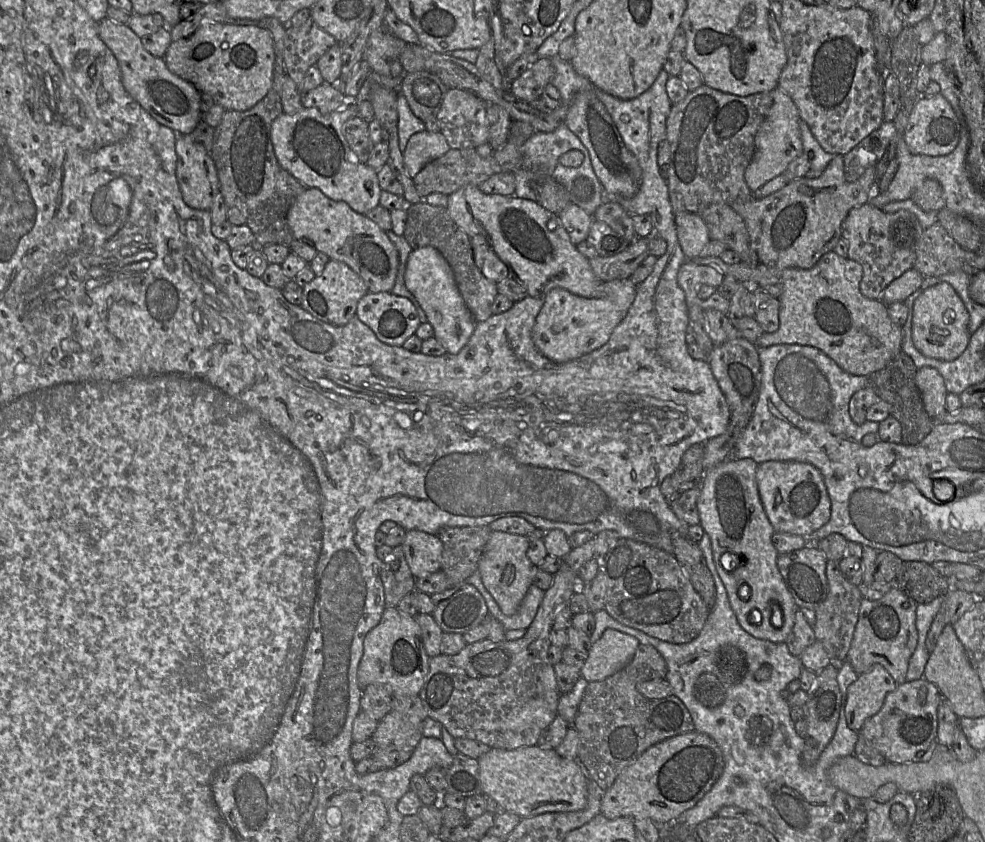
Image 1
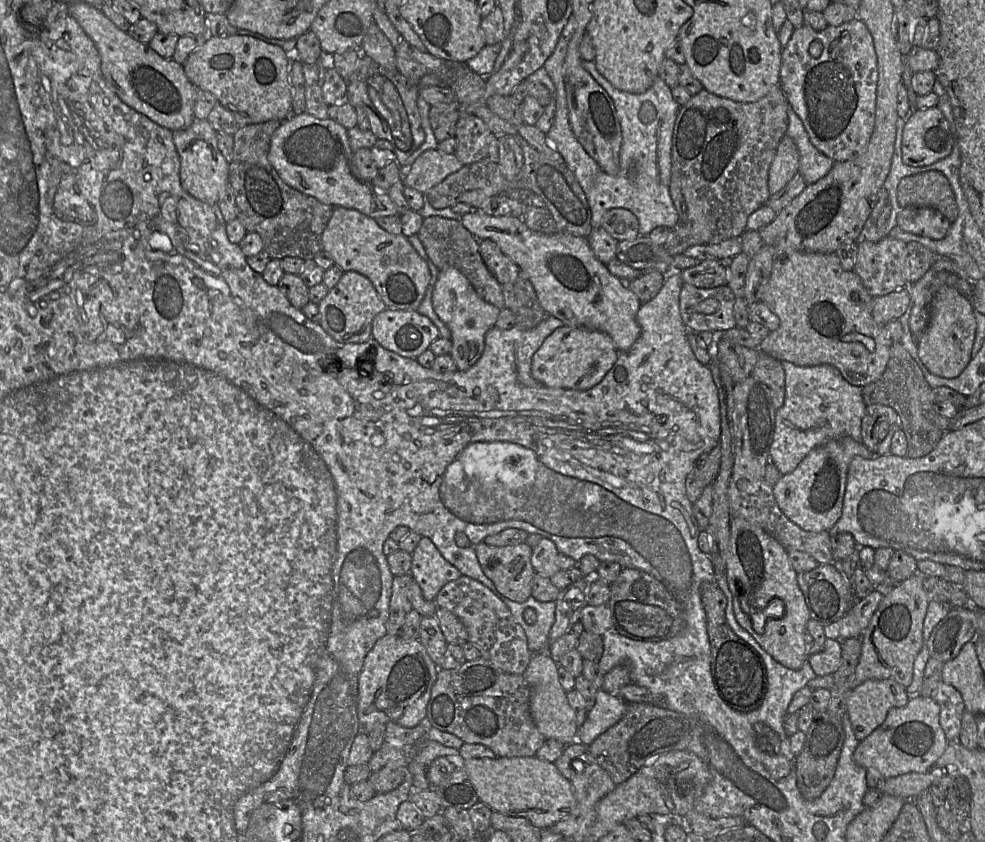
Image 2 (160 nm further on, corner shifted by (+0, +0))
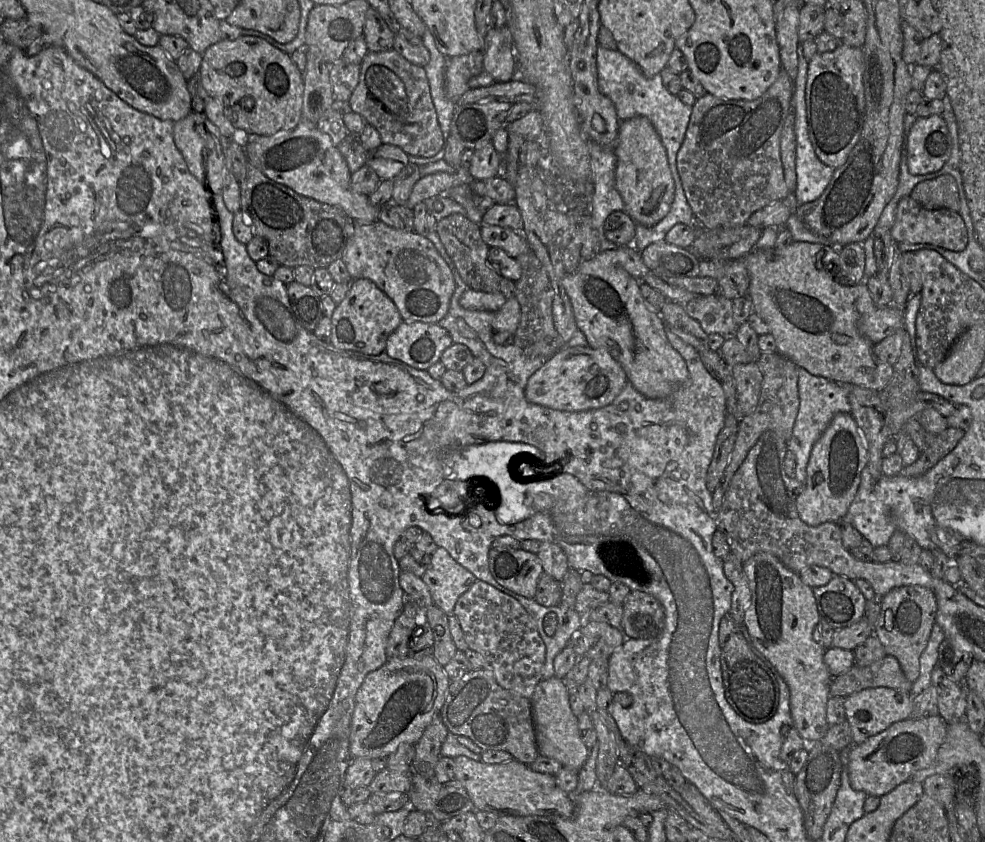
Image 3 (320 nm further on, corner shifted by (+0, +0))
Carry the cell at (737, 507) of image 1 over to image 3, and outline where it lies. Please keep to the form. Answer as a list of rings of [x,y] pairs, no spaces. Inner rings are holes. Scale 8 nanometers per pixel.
[[[767,552],[750,557],[743,563],[743,570],[751,591],[744,626],[758,651],[787,683],[793,725],[801,738],[807,744],[821,741],[830,727],[826,720],[826,708],[833,677],[824,663],[826,649],[814,639],[820,616],[813,588]]]

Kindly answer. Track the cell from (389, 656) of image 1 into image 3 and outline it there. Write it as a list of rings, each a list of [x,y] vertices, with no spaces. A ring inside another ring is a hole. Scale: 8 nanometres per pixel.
[[[433,656],[390,658],[380,668],[368,673],[355,697],[349,737],[351,758],[386,758],[401,744],[415,745],[444,705],[450,682],[444,668]]]

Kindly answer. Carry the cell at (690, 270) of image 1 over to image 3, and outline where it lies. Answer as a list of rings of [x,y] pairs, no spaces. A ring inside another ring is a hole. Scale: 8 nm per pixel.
[[[721,294],[697,296],[684,305],[687,314],[697,320],[704,332],[710,334],[720,334],[724,337],[734,336],[737,325],[733,319],[732,301]]]

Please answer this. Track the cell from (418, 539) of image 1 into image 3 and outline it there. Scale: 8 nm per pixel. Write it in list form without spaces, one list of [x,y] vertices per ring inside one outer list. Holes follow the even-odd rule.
[[[443,547],[431,555],[431,562],[422,580],[427,585],[433,604],[447,616],[453,615],[458,598],[465,593],[477,578],[459,564]]]

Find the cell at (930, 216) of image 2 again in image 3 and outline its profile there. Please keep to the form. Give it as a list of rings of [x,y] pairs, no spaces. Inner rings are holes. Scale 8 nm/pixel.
[[[910,196],[903,197],[898,202],[890,235],[895,243],[932,244],[954,252],[964,250],[967,244],[965,224],[958,212],[949,209],[928,210]]]

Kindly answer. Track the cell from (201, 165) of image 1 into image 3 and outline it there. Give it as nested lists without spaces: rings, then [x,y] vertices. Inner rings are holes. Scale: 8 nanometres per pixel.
[[[191,112],[183,119],[174,122],[173,141],[190,173],[208,191],[222,193],[226,186],[226,154],[230,139],[224,138],[204,113]]]

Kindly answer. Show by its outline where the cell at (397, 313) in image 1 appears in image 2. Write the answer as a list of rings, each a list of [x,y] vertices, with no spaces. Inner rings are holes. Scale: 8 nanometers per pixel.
[[[385,309],[372,321],[372,337],[385,349],[416,359],[440,334],[435,324],[418,311]]]

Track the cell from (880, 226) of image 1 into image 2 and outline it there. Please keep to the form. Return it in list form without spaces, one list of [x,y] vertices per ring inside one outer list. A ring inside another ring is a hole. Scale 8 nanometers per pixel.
[[[889,235],[877,242],[858,240],[854,243],[857,243],[857,255],[853,270],[870,296],[884,296],[908,286],[907,243]]]

